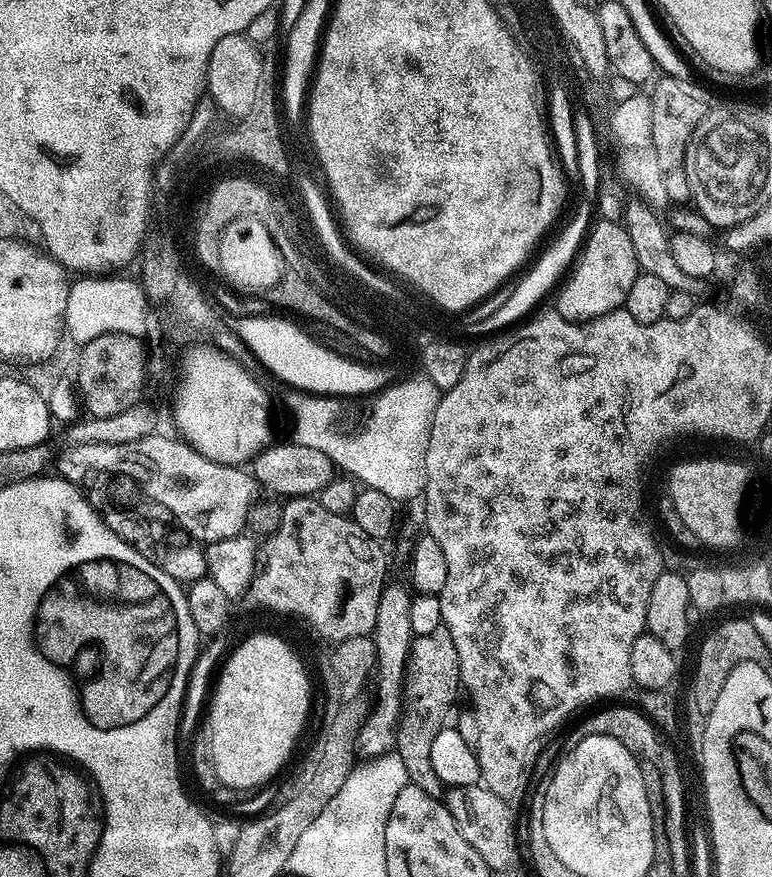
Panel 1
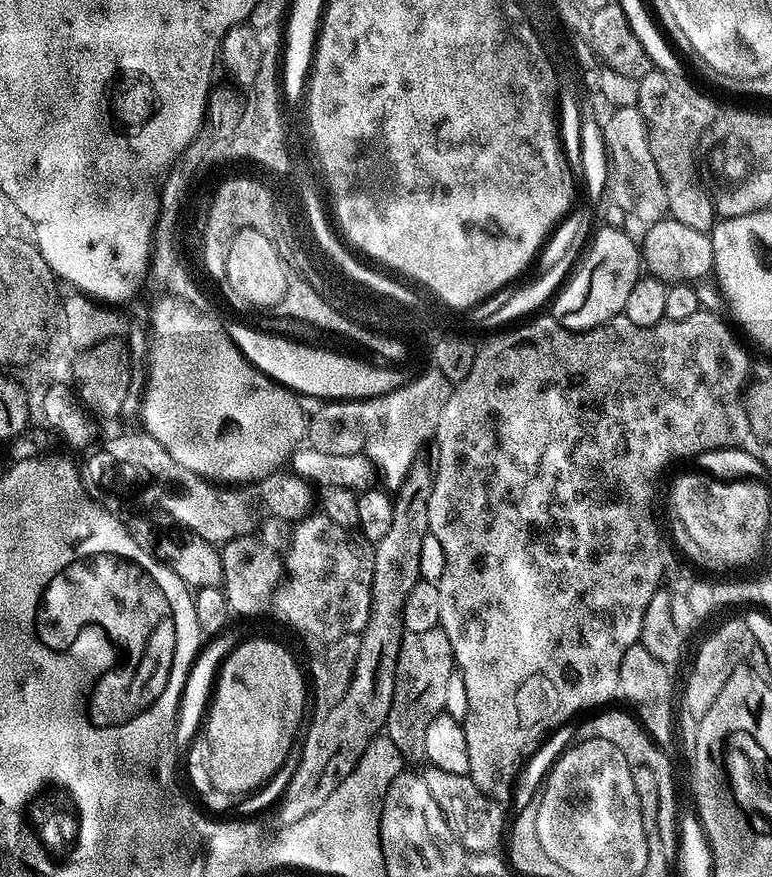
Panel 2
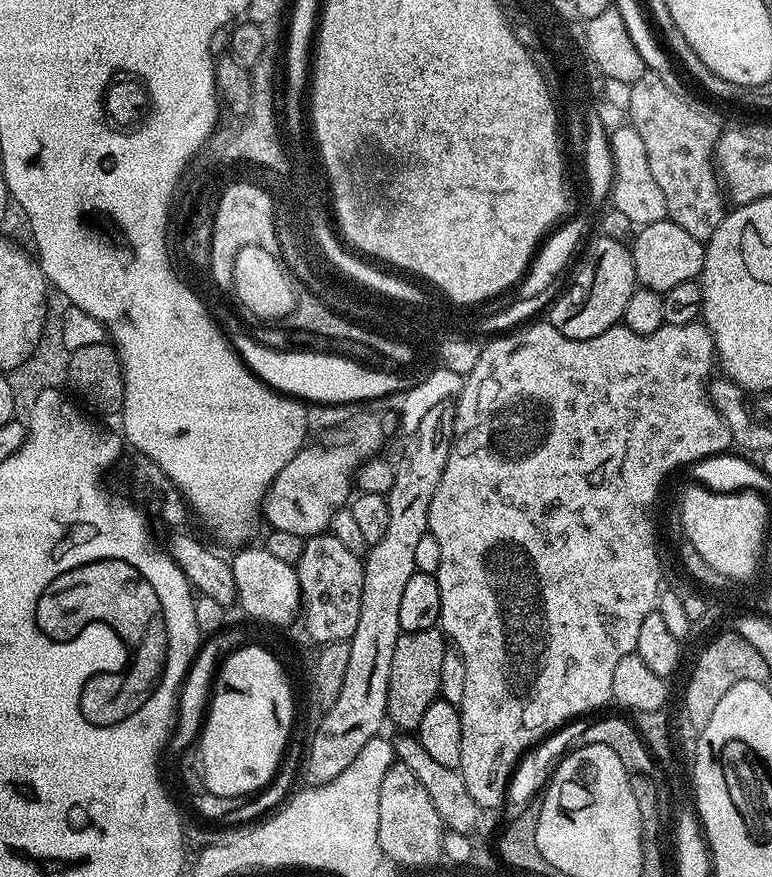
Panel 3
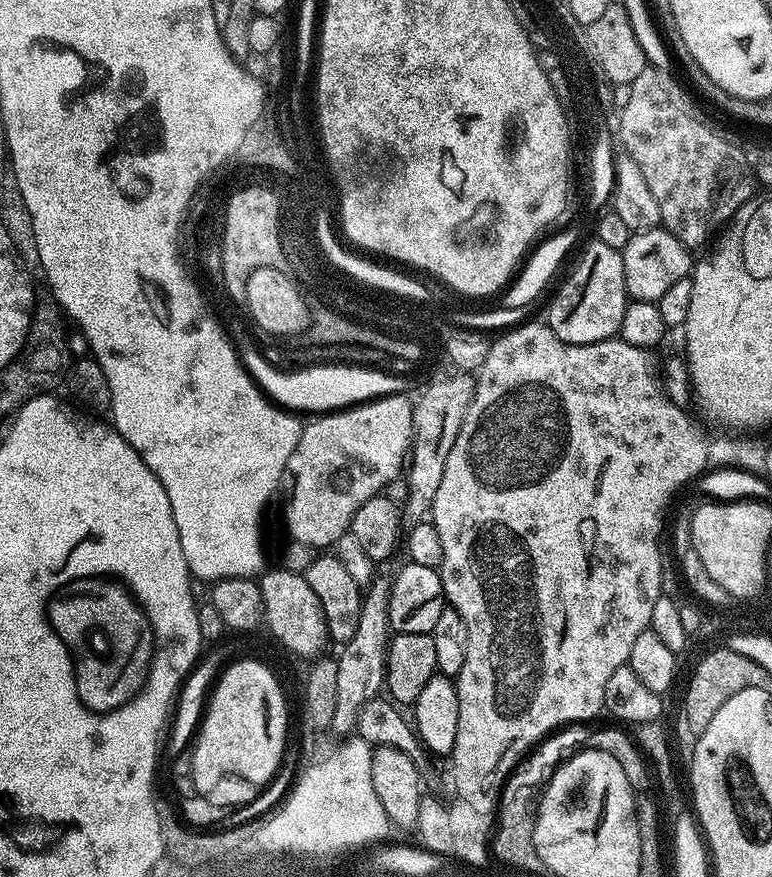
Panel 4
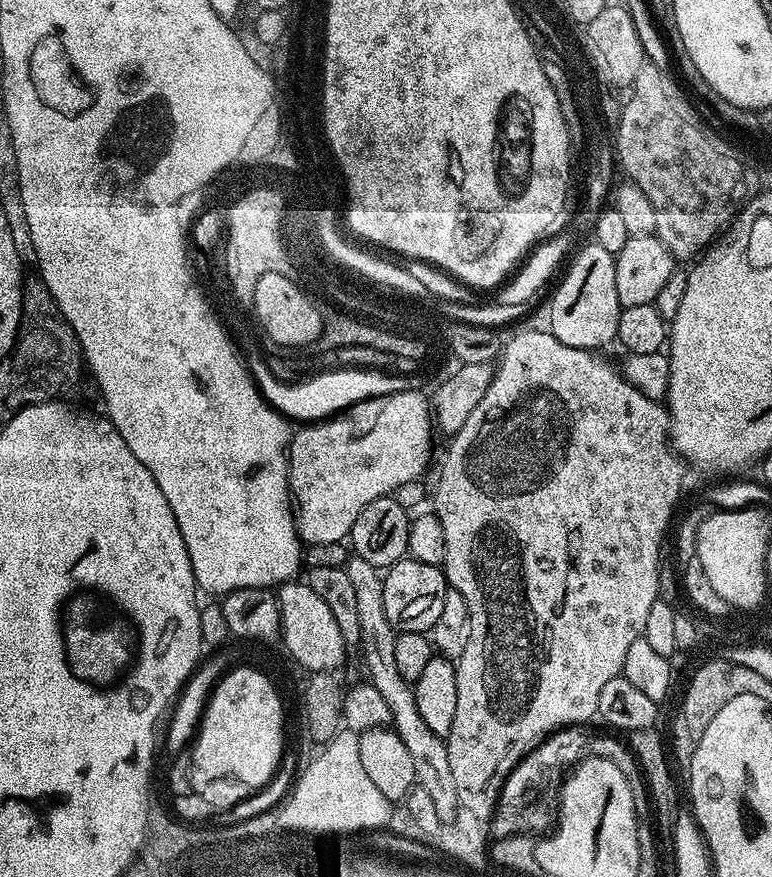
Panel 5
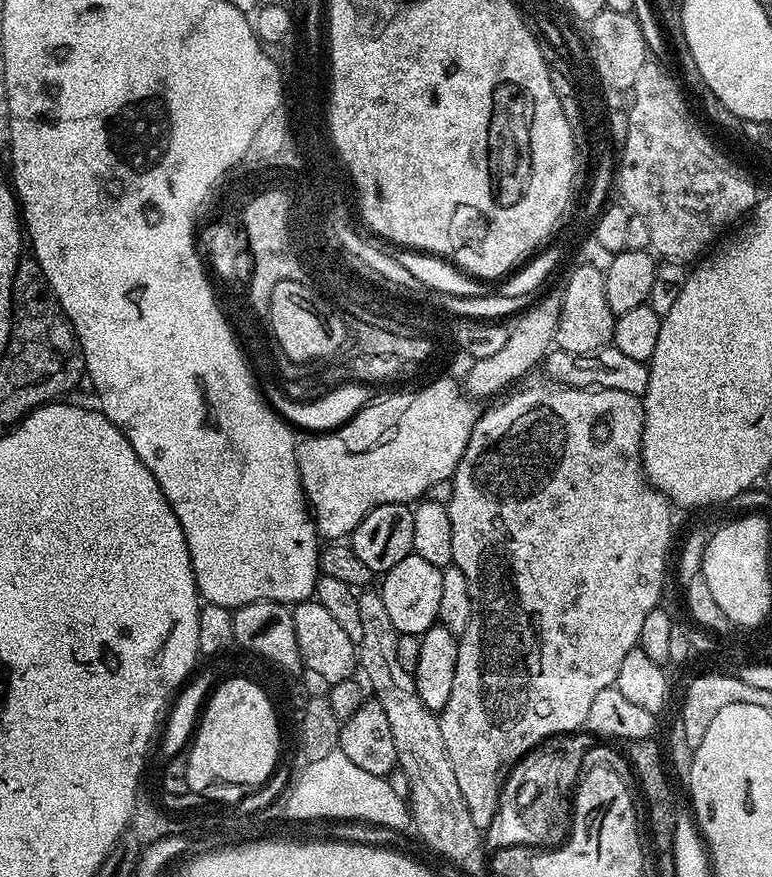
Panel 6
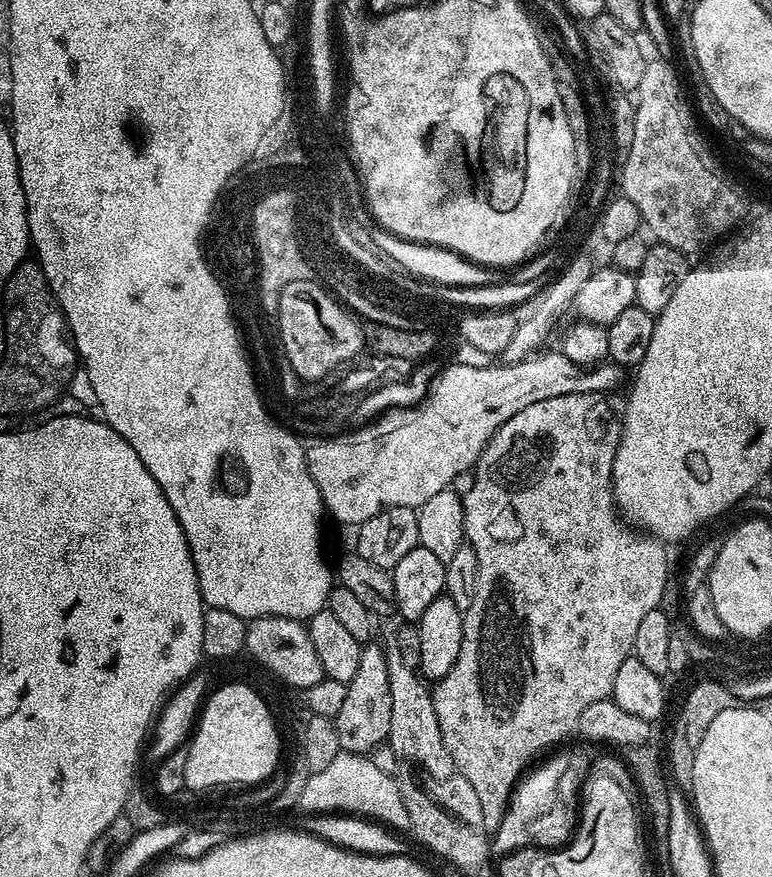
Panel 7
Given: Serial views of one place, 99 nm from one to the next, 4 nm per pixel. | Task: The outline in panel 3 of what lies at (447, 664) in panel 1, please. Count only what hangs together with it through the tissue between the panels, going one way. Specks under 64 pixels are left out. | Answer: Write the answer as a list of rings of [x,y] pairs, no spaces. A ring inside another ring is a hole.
[[[439,627],[401,633],[394,646],[390,664],[390,686],[387,687],[387,721],[402,732],[419,729],[430,702],[439,695],[440,669],[448,651],[448,642]]]

